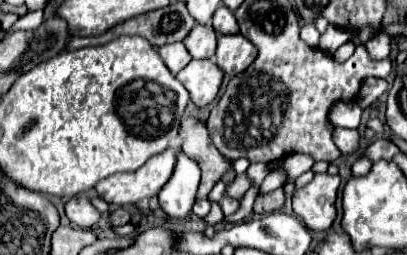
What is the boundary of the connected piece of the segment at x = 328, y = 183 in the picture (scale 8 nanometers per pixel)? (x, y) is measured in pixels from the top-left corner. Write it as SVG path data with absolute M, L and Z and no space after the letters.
M316 174L314 180L294 190L292 208L310 230L328 230L336 218L336 194L340 176Z

